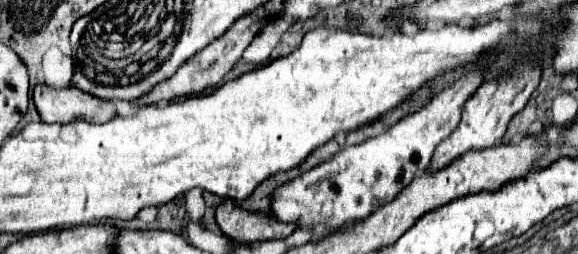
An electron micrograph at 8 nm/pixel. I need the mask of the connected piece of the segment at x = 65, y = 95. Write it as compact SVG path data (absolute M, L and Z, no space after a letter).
M37 85L33 89L37 111L45 123L71 123L75 119L89 121L101 113L101 99L75 87L51 89Z

